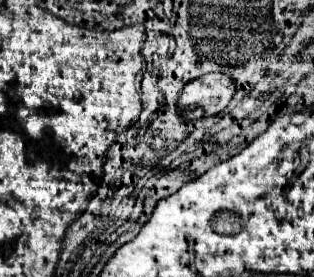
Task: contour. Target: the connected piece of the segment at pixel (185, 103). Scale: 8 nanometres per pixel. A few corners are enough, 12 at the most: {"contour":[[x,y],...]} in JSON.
{"contour":[[224,73],[190,81],[176,105],[186,119],[226,109],[234,81]]}

